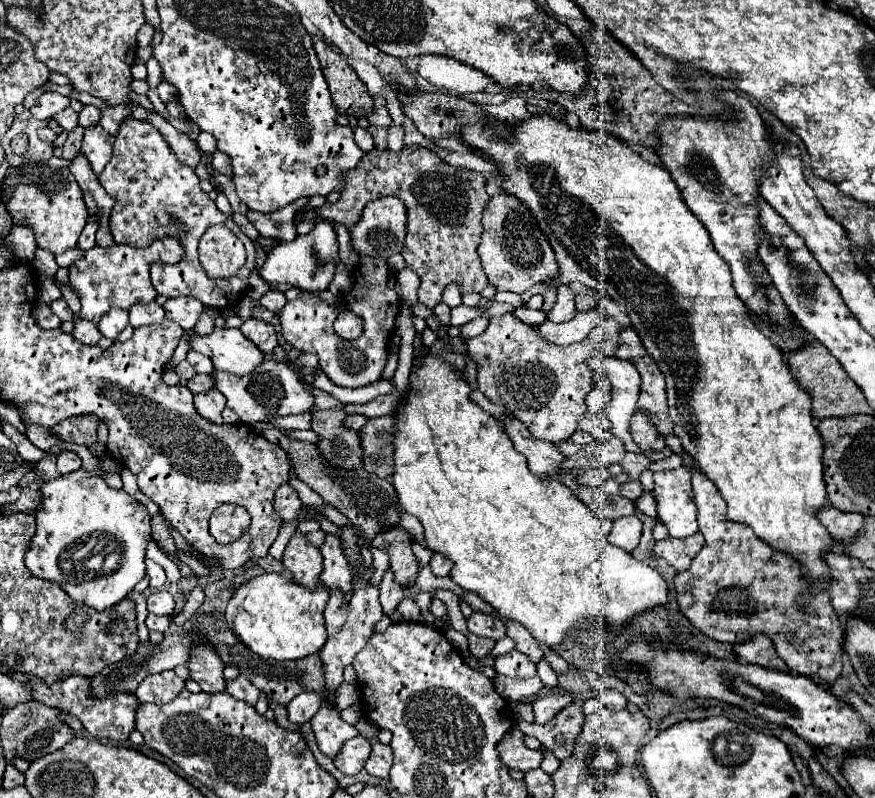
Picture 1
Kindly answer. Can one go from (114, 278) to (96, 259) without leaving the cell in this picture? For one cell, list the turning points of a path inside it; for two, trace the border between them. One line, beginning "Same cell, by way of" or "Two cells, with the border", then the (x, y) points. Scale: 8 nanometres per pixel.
Same cell, by way of (106, 268)

